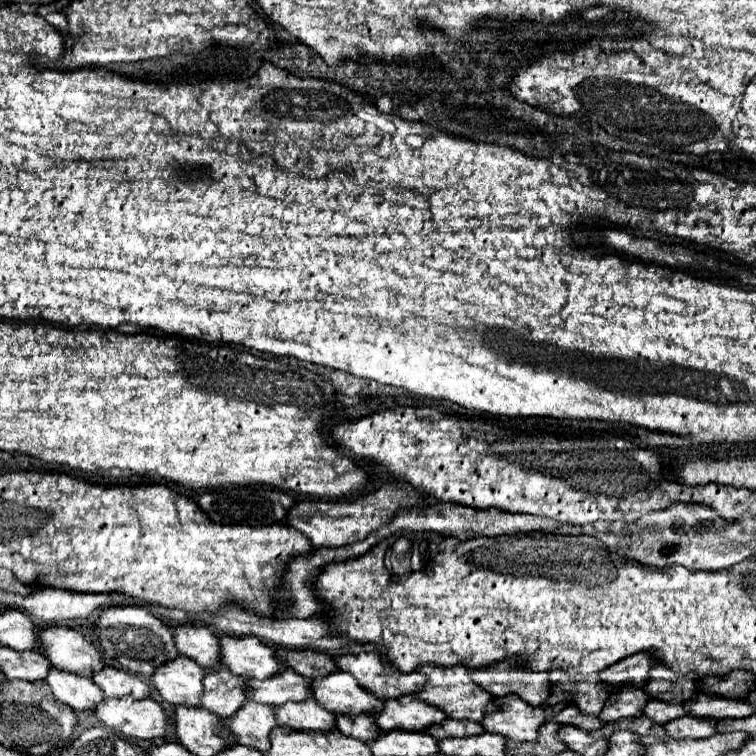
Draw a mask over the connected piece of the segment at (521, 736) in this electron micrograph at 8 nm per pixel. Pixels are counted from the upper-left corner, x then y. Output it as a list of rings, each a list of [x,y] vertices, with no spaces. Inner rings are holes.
[[[508,694],[504,698],[496,698],[496,712],[488,712],[480,724],[484,732],[496,732],[516,742],[534,742],[538,738],[538,728],[548,716],[556,714],[560,706],[562,704],[554,708],[530,706],[520,696]]]

